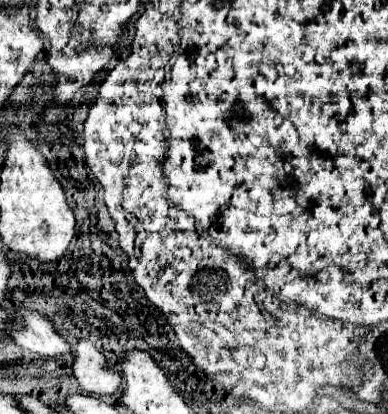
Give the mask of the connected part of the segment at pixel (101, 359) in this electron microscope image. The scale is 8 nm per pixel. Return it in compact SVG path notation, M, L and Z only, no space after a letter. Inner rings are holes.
M77 339L71 369L81 389L87 393L107 395L121 389L119 373L109 369L105 355L87 339Z

